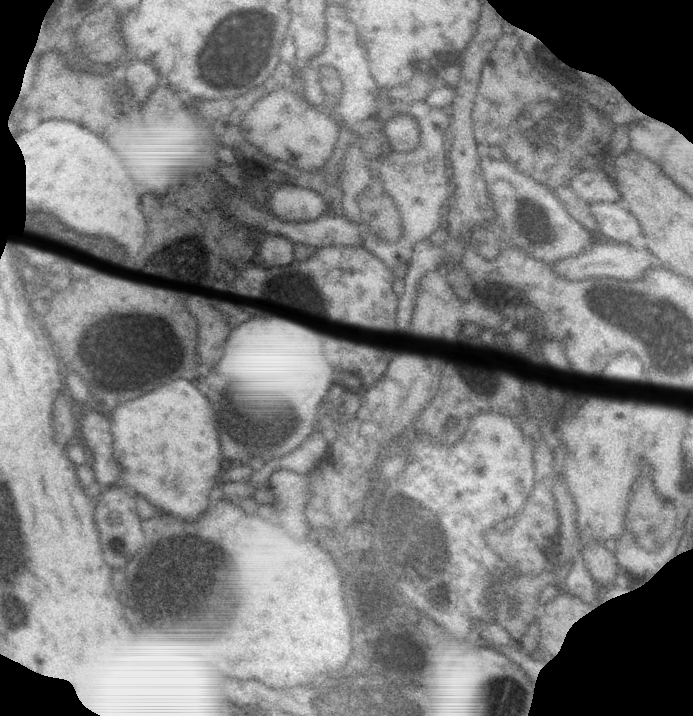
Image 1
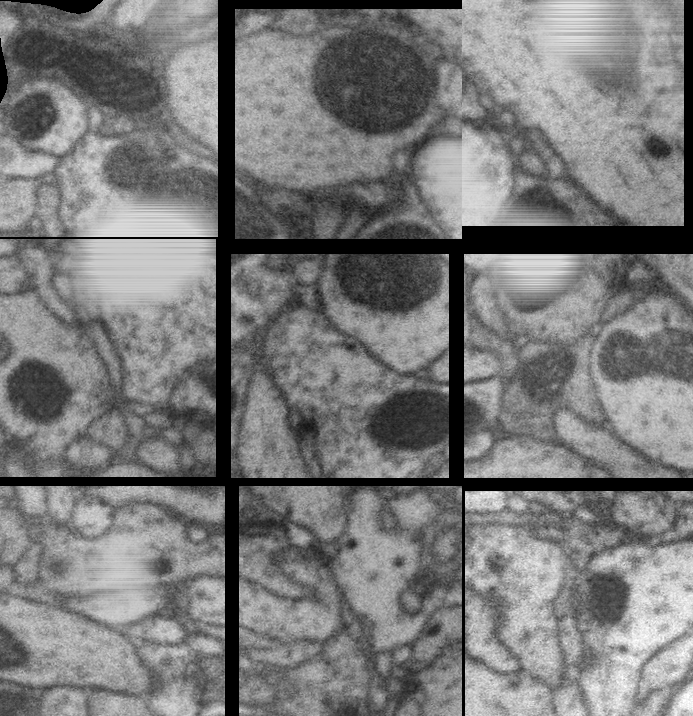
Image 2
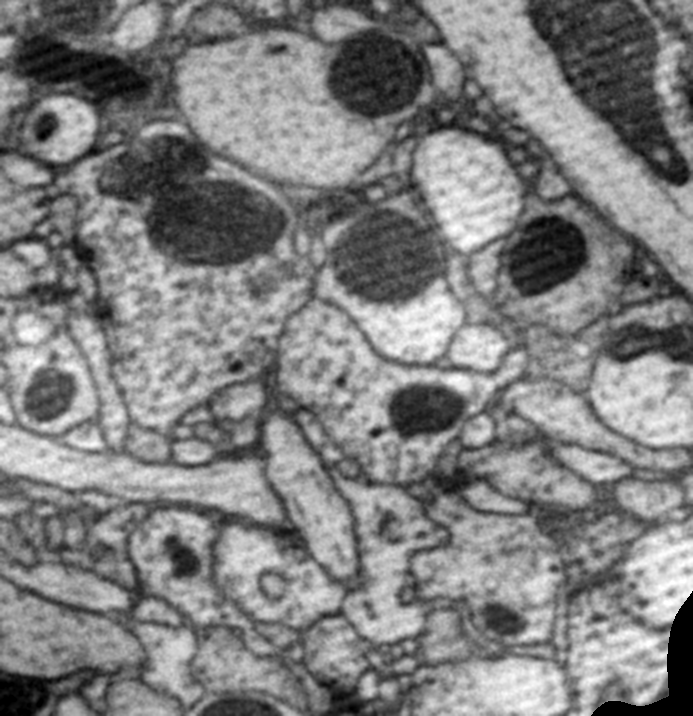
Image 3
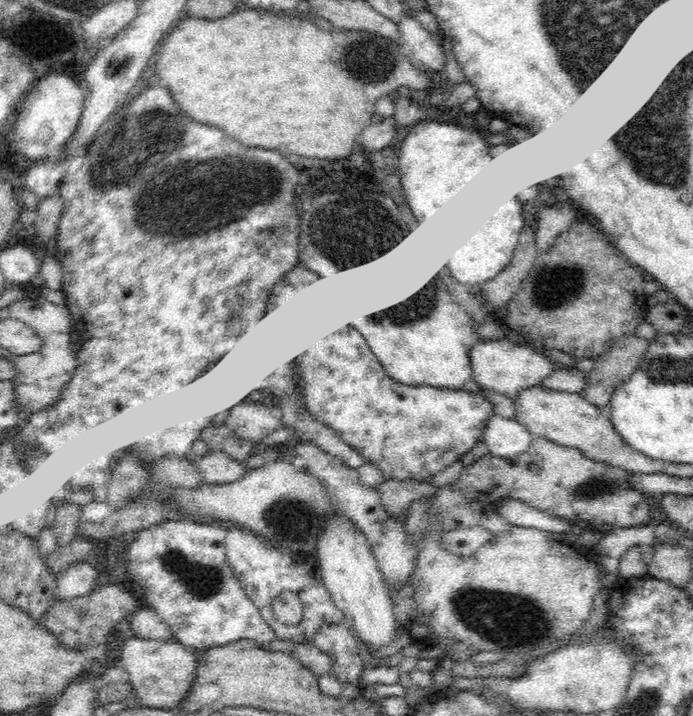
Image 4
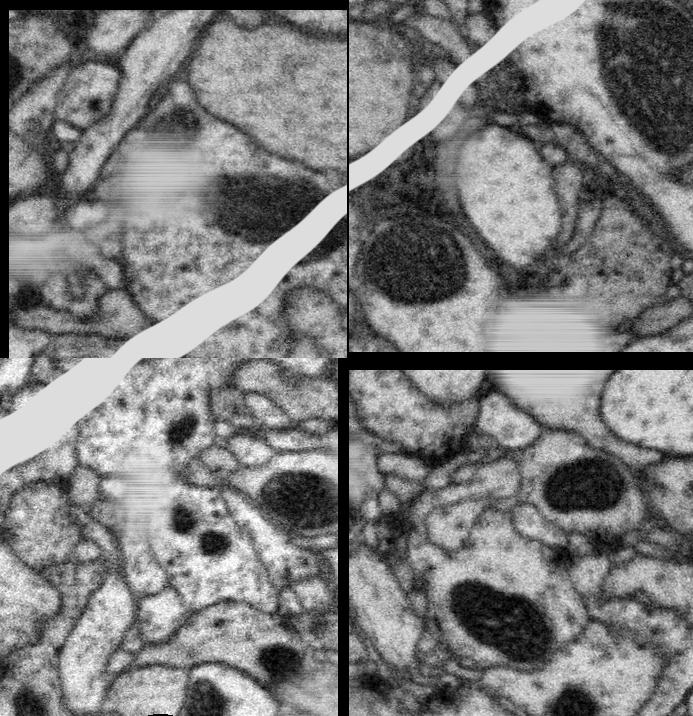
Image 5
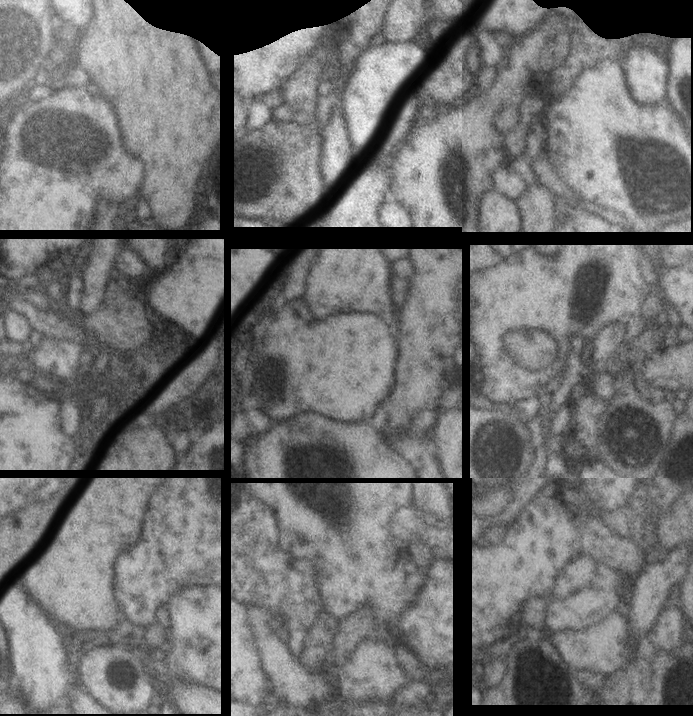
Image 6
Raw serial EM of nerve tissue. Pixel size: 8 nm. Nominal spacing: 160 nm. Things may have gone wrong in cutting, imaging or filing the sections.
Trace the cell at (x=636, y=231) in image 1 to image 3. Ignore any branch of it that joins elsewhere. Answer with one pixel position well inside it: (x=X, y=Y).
(x=150, y=609)

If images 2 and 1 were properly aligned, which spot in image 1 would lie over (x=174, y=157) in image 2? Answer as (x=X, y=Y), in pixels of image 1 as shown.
(x=396, y=590)

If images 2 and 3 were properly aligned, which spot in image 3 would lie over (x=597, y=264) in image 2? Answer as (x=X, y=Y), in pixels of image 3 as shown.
(x=604, y=254)

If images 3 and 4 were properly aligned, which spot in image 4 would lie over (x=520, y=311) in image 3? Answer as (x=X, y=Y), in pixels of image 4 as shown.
(x=531, y=335)

